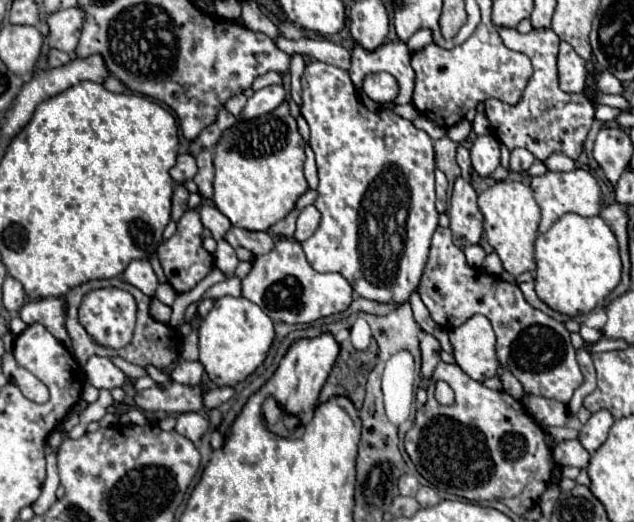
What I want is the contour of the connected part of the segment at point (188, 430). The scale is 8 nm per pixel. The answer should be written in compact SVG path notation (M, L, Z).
M180 413L178 415L178 423L176 423L176 431L184 437L188 437L190 441L198 443L200 437L208 431L208 419L202 417L200 413Z

